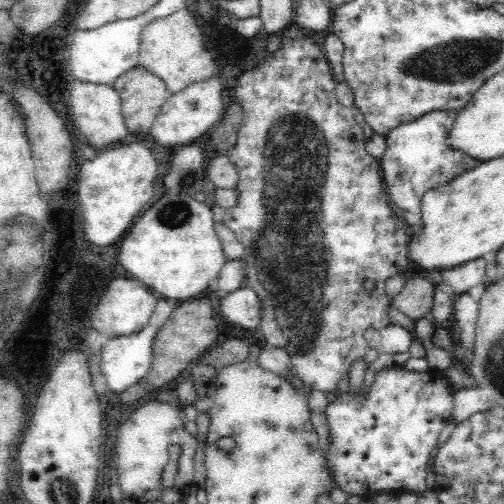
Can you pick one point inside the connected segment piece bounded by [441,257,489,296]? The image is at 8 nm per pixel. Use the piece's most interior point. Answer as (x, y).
(463, 277)

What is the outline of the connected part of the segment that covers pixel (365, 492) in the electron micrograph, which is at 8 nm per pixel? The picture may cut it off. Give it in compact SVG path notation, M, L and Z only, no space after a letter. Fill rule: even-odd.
M394 365L392 367L384 367L380 369L379 372L375 374L374 382L372 382L368 392L363 395L362 388L358 395L350 395L348 391L337 392L337 397L333 402L328 403L326 406L326 416L328 419L328 426L330 432L330 444L327 451L323 454L325 465L327 466L329 475L333 484L338 486L348 495L360 496L362 499L371 499L376 493L391 493L396 496L402 493L412 493L415 495L427 490L426 485L426 467L428 458L432 454L432 450L438 446L438 436L444 426L450 421L452 421L452 411L453 411L453 391L451 384L445 376L443 371L432 372L428 370L426 372L416 372L409 371L401 365Z

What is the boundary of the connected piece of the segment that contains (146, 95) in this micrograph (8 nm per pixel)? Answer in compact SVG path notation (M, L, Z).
M138 65L120 76L111 88L119 93L125 126L128 126L130 132L149 132L156 116L160 113L160 108L171 96L166 84L158 76Z

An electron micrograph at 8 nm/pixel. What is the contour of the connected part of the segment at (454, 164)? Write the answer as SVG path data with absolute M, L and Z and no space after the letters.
M436 111L420 116L412 122L404 122L386 134L387 148L379 159L381 174L389 200L397 211L397 216L408 225L422 226L421 201L428 191L454 180L463 172L480 166L481 161L464 154L461 150L448 147L446 135L454 128L458 111Z

